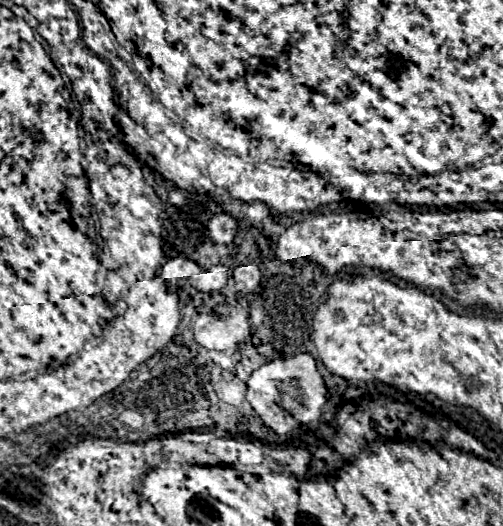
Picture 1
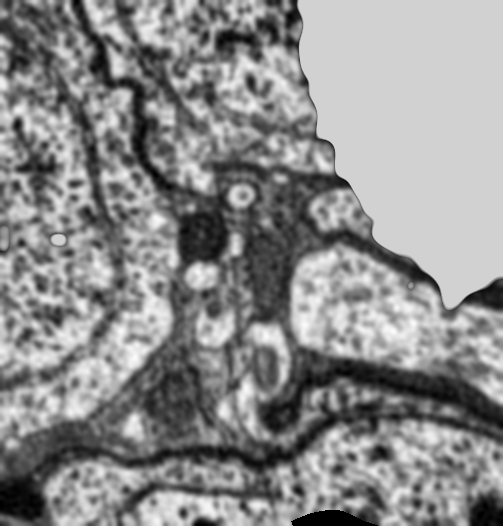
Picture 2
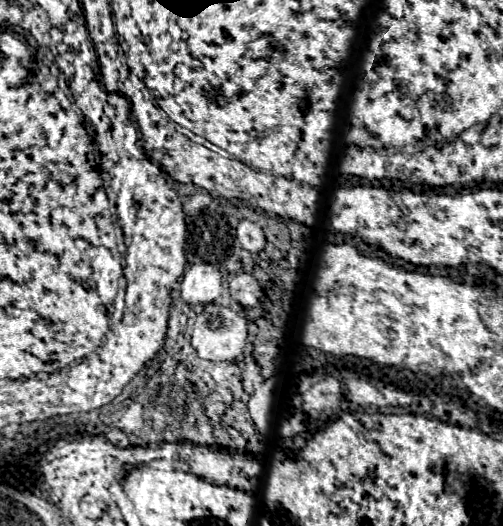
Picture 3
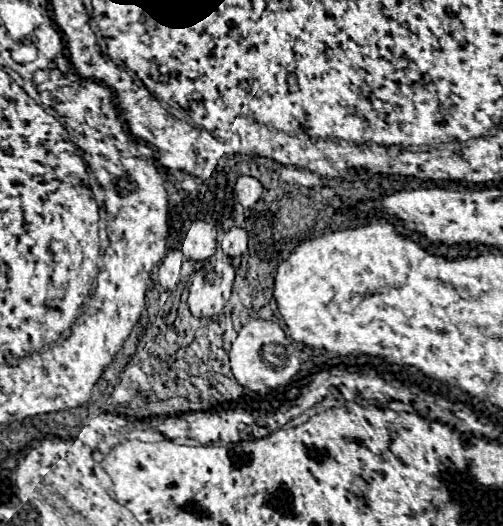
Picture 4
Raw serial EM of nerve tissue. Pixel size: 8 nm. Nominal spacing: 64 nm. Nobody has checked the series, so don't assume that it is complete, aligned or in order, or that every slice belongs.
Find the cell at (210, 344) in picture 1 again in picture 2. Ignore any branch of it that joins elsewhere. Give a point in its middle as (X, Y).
(216, 323)

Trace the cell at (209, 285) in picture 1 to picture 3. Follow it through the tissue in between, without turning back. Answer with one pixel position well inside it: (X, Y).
(201, 285)

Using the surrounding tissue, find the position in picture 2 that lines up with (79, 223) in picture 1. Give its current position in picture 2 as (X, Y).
(96, 242)

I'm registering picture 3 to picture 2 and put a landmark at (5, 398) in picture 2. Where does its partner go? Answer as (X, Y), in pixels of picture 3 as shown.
(9, 393)

